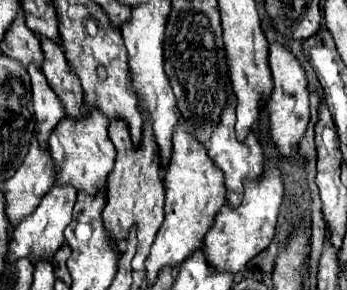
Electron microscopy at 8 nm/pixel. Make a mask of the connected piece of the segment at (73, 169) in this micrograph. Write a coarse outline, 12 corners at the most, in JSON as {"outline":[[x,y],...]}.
{"outline":[[108,118],[60,122],[54,184],[96,196],[114,168]]}

